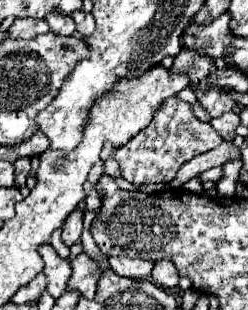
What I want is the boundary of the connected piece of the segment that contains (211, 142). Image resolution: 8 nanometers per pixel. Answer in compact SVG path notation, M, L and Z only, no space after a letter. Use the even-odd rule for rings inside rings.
M167 98L159 110L155 112L149 128L141 132L141 136L135 136L125 144L125 148L119 148L115 152L115 160L121 166L121 176L131 184L153 184L153 182L171 182L177 174L177 170L189 162L193 156L213 150L223 142L223 138L211 128L211 124L199 122L193 114L191 104L179 100L179 98Z

